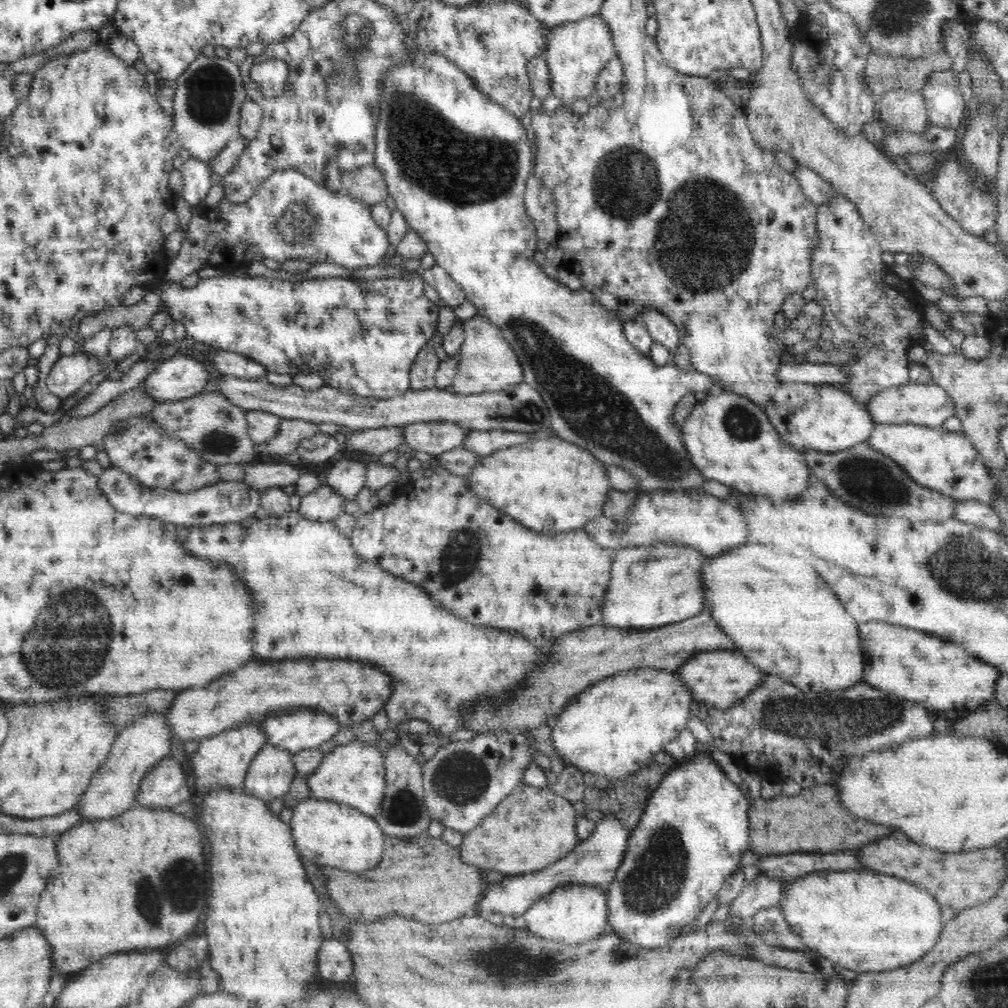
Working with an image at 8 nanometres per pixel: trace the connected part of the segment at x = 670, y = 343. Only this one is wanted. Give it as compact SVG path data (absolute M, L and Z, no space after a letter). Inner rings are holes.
M654 307L644 309L639 314L639 318L641 318L641 322L652 335L652 340L659 342L662 346L669 349L671 356L673 356L675 348L682 343L676 325L670 322L670 319L664 313L660 313Z

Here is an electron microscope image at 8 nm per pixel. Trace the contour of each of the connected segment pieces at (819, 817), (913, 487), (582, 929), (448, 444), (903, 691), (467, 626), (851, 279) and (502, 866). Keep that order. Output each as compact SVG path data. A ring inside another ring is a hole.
M822 783L800 791L797 796L778 795L773 799L756 798L749 808L750 842L748 850L757 852L761 857L783 855L788 853L833 853L841 850L858 850L869 842L887 837L895 832L895 828L876 824L866 819L854 817L840 801L838 801L838 783Z
M868 440L835 453L822 453L814 449L806 449L802 453L811 473L822 480L834 497L865 514L918 522L940 522L955 516L958 504L955 498L923 488L894 459L870 446Z
M570 884L552 890L538 898L523 914L525 928L542 938L564 941L570 945L595 939L598 934L611 931L607 922L607 896L599 886Z
M448 421L415 422L402 428L402 437L413 448L412 452L427 452L436 457L462 447L470 431Z
M884 622L860 624L860 639L862 639L862 650L864 650L866 661L862 682L919 704L923 711L935 713L956 708L974 710L981 703L995 698L996 682L1002 673L994 665L968 654L960 643L946 641L930 633L922 634L920 630L890 626Z
M291 511L282 517L269 517L262 520L262 518L252 516L244 518L244 520L240 520L240 522L230 522L222 525L204 525L203 527L188 527L187 529L189 531L188 538L181 544L187 554L192 554L206 561L212 561L214 565L216 563L224 563L228 565L230 569L236 569L238 577L240 577L240 579L246 583L246 587L250 589L252 603L254 603L254 607L257 608L254 635L252 636L253 644L251 645L252 651L254 651L253 658L256 661L262 663L274 661L275 663L276 661L320 658L358 661L366 665L378 667L384 670L391 678L391 682L393 682L391 697L383 706L384 712L386 712L389 718L387 726L390 728L397 727L401 722L422 720L422 722L428 722L439 736L449 736L452 732L456 732L462 728L462 714L464 714L466 710L470 710L470 706L474 706L476 702L480 702L482 696L498 700L500 696L514 694L514 692L520 688L520 684L526 680L526 676L528 676L536 666L540 666L540 664L550 656L550 652L552 651L552 647L544 647L543 649L534 647L530 639L526 639L526 637L522 637L518 635L518 633L510 634L510 632L494 630L494 628L490 628L490 626L478 628L476 624L470 624L470 622L458 618L456 614L447 612L442 605L436 606L430 594L426 593L426 591L418 587L418 585L414 585L412 581L394 577L394 575L382 571L380 565L366 561L358 556L356 550L352 547L351 541L342 535L342 532L336 527L336 523L334 523L333 520L310 521L297 511Z
M833 190L833 199L817 209L818 242L810 250L810 268L816 284L818 303L824 309L823 320L820 322L821 336L833 342L836 351L844 346L853 345L859 359L844 366L848 379L844 391L854 396L854 400L864 403L878 393L909 383L908 351L915 345L926 340L922 320L925 309L923 297L907 282L894 273L882 261L882 249L874 239L874 235L866 230L866 223L858 213L858 207L844 197L842 193Z
M526 783L516 785L513 792L500 801L492 814L484 818L480 825L463 834L462 844L457 848L462 861L480 870L498 870L504 876L523 875L545 869L548 865L564 858L577 844L576 820L578 814L573 803L550 791L550 787L530 786Z

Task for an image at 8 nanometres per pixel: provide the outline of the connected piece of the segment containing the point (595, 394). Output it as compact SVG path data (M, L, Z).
M410 40L406 47L406 57L403 58L398 67L391 69L383 77L384 81L382 82L379 118L375 124L374 165L384 175L388 196L394 197L396 208L406 217L410 229L418 231L418 234L422 235L422 240L426 241L427 252L434 256L436 262L442 265L446 273L450 274L450 277L462 288L466 299L470 300L476 307L477 314L487 318L502 332L502 337L508 341L508 345L518 355L518 361L522 363L523 381L542 395L546 408L550 411L551 427L555 436L590 452L594 458L602 461L607 467L620 466L620 468L624 468L627 473L638 479L639 493L645 491L676 493L701 491L705 477L698 471L698 468L692 465L690 453L686 452L684 441L682 441L682 426L678 427L672 423L672 414L674 414L674 408L680 399L689 392L696 393L706 390L708 394L720 394L725 390L719 388L713 382L713 378L707 374L696 370L685 372L672 364L671 361L663 366L657 366L650 357L640 353L633 344L630 344L623 331L623 322L618 318L615 311L605 309L598 299L593 298L593 294L588 289L581 287L578 291L571 291L557 280L551 280L542 271L542 267L533 261L539 238L535 233L534 223L526 212L523 194L527 178L533 171L535 155L534 150L530 147L526 129L524 129L520 119L506 112L501 104L492 102L483 92L480 92L472 79L462 69L458 69L458 66L450 62L448 58L441 54L418 50L417 47L416 42Z

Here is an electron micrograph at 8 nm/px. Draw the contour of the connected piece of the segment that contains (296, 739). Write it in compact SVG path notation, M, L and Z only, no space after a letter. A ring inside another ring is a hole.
M310 709L274 715L263 721L260 727L262 727L264 735L266 735L266 743L286 749L291 754L296 754L295 752L307 748L319 747L323 742L333 739L341 728L336 717L324 711Z

